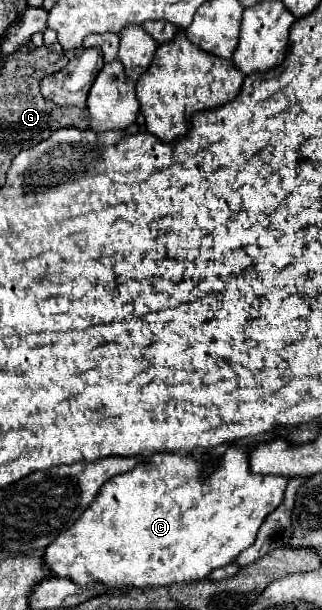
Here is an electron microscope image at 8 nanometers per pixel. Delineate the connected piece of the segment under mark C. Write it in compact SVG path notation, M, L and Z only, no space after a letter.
M229 445L221 455L221 463L207 479L201 475L203 459L209 457L189 453L151 455L135 469L111 477L75 525L63 531L45 549L43 565L49 567L51 577L69 577L69 581L79 587L103 585L107 589L145 589L203 581L213 569L233 563L243 549L253 545L265 517L283 501L289 479L249 473L247 447L243 445Z

